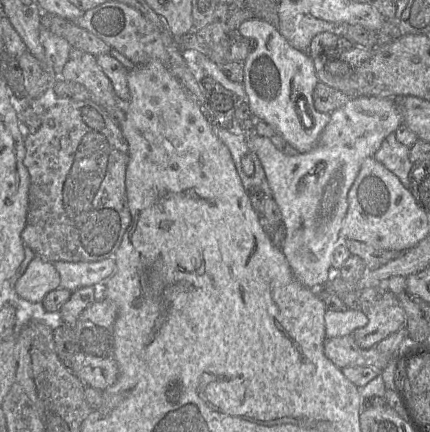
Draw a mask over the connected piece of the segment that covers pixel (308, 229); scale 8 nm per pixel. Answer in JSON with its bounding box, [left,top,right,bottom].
[248,96,402,289]

